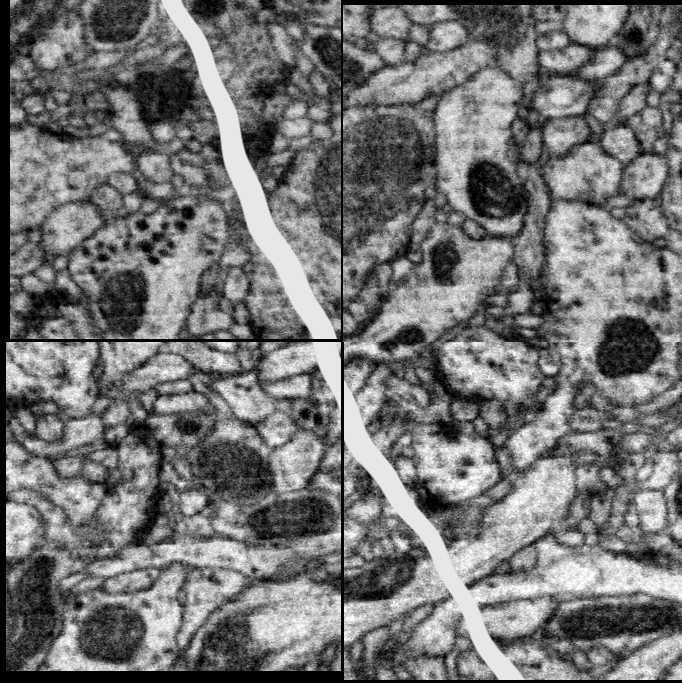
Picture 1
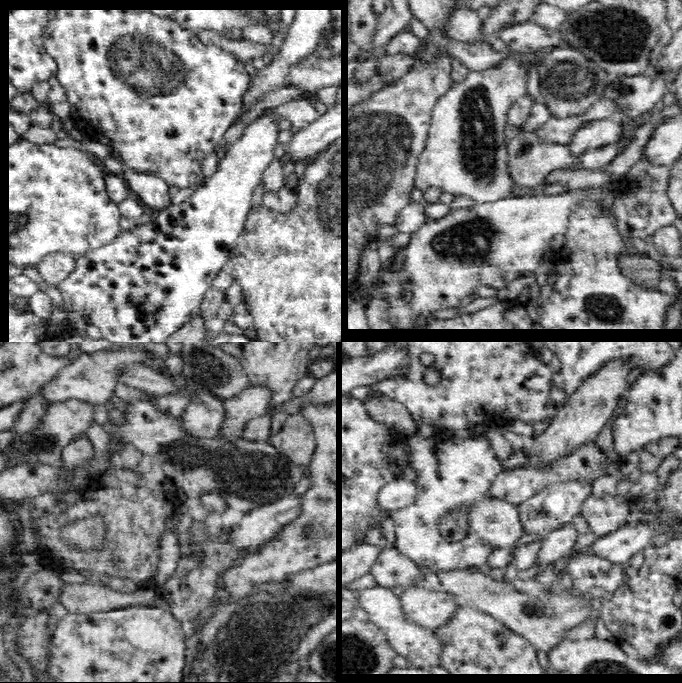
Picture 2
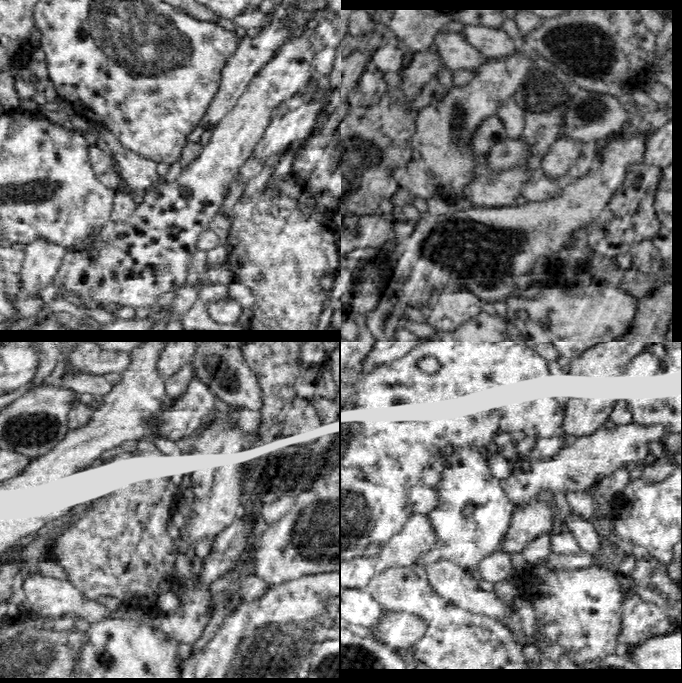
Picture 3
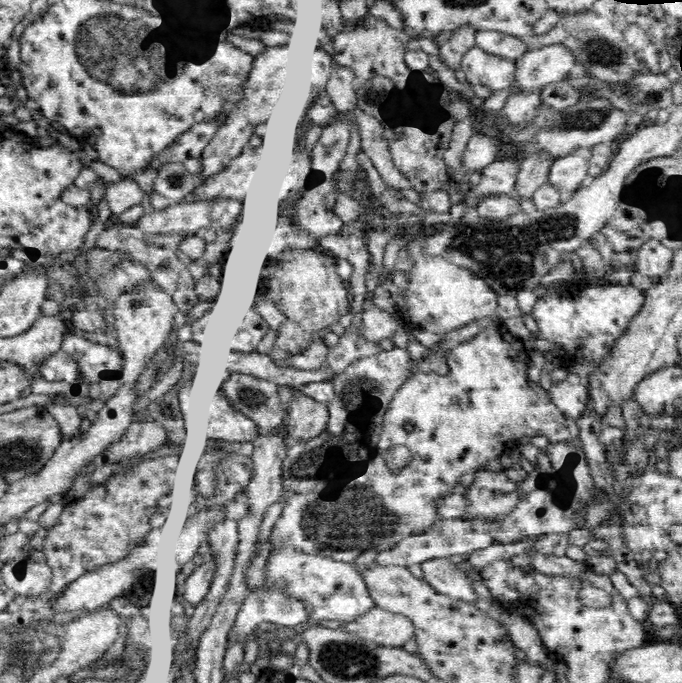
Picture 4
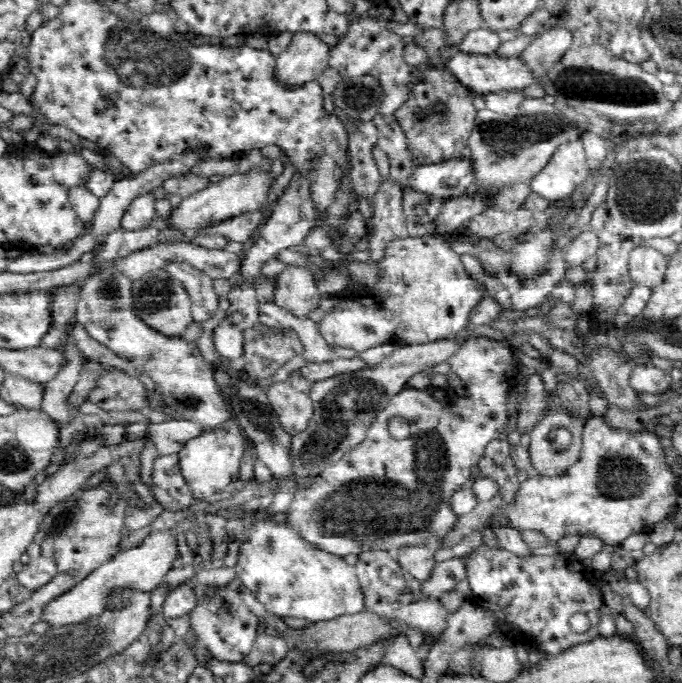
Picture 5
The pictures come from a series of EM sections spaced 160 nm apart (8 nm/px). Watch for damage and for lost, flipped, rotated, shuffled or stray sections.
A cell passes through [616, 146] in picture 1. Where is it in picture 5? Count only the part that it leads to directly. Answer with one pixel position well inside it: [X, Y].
[569, 168]

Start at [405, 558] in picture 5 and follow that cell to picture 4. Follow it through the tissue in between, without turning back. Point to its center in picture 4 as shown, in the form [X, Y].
[448, 578]

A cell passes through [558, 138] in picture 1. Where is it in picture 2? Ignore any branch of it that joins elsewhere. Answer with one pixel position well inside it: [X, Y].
[531, 159]

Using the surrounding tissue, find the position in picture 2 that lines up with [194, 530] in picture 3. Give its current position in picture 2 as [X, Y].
[189, 523]

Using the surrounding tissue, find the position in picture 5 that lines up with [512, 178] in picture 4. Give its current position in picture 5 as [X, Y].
[510, 178]

